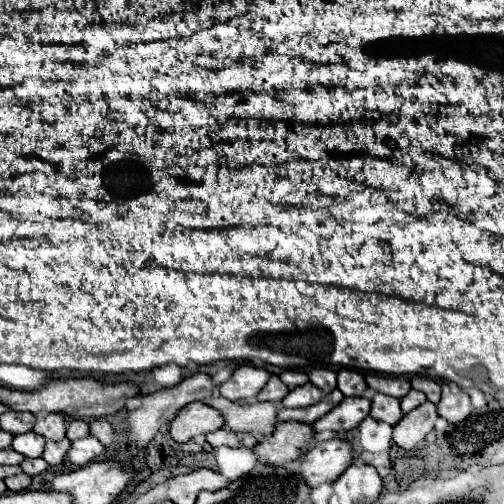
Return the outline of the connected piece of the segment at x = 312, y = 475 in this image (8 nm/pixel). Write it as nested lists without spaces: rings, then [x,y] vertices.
[[[334,436],[326,442],[320,442],[314,450],[302,456],[300,474],[306,480],[306,484],[316,488],[326,482],[336,482],[342,476],[344,468],[348,468],[352,462],[354,456],[350,442],[342,436]]]

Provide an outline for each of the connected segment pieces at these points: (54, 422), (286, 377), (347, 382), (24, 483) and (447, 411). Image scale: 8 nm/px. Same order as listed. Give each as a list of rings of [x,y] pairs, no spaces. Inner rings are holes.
[[[42,414],[34,426],[34,432],[48,440],[60,442],[66,438],[66,422],[60,414]]]
[[[294,368],[294,370],[284,370],[284,372],[280,374],[280,378],[282,378],[282,382],[284,382],[290,390],[308,382],[308,374],[306,374],[304,370],[296,370],[296,368]]]
[[[342,368],[338,372],[338,390],[344,396],[362,396],[366,390],[366,380],[360,372],[352,370],[352,368]]]
[[[22,472],[22,474],[18,474],[18,476],[6,478],[4,484],[6,484],[6,488],[8,488],[10,492],[20,492],[20,490],[26,490],[26,488],[30,486],[30,476]]]
[[[448,384],[442,386],[442,398],[438,402],[438,416],[448,420],[450,424],[458,424],[472,412],[472,402],[466,392],[454,392]]]

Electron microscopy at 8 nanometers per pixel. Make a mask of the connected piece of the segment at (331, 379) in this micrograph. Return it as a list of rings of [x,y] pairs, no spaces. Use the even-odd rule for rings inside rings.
[[[312,368],[310,382],[316,384],[324,394],[330,394],[336,388],[336,374],[328,368]]]

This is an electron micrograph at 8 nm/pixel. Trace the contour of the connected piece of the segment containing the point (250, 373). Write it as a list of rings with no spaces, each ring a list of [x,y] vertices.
[[[236,366],[234,374],[228,382],[220,386],[220,394],[228,400],[242,400],[242,398],[254,398],[264,384],[270,380],[270,372],[256,366]]]

